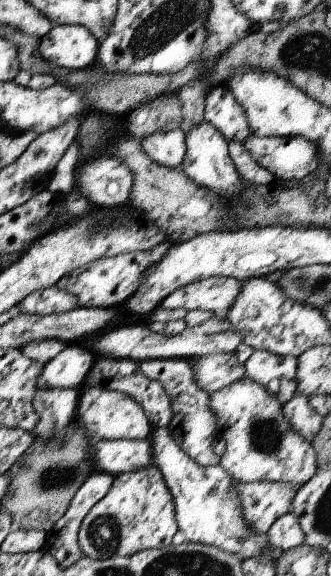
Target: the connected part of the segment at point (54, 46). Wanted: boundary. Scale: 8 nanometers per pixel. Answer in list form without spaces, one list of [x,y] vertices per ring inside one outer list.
[[[53,25],[50,31],[40,38],[38,51],[40,56],[53,66],[67,70],[81,70],[96,64],[99,55],[99,40],[81,25]]]

